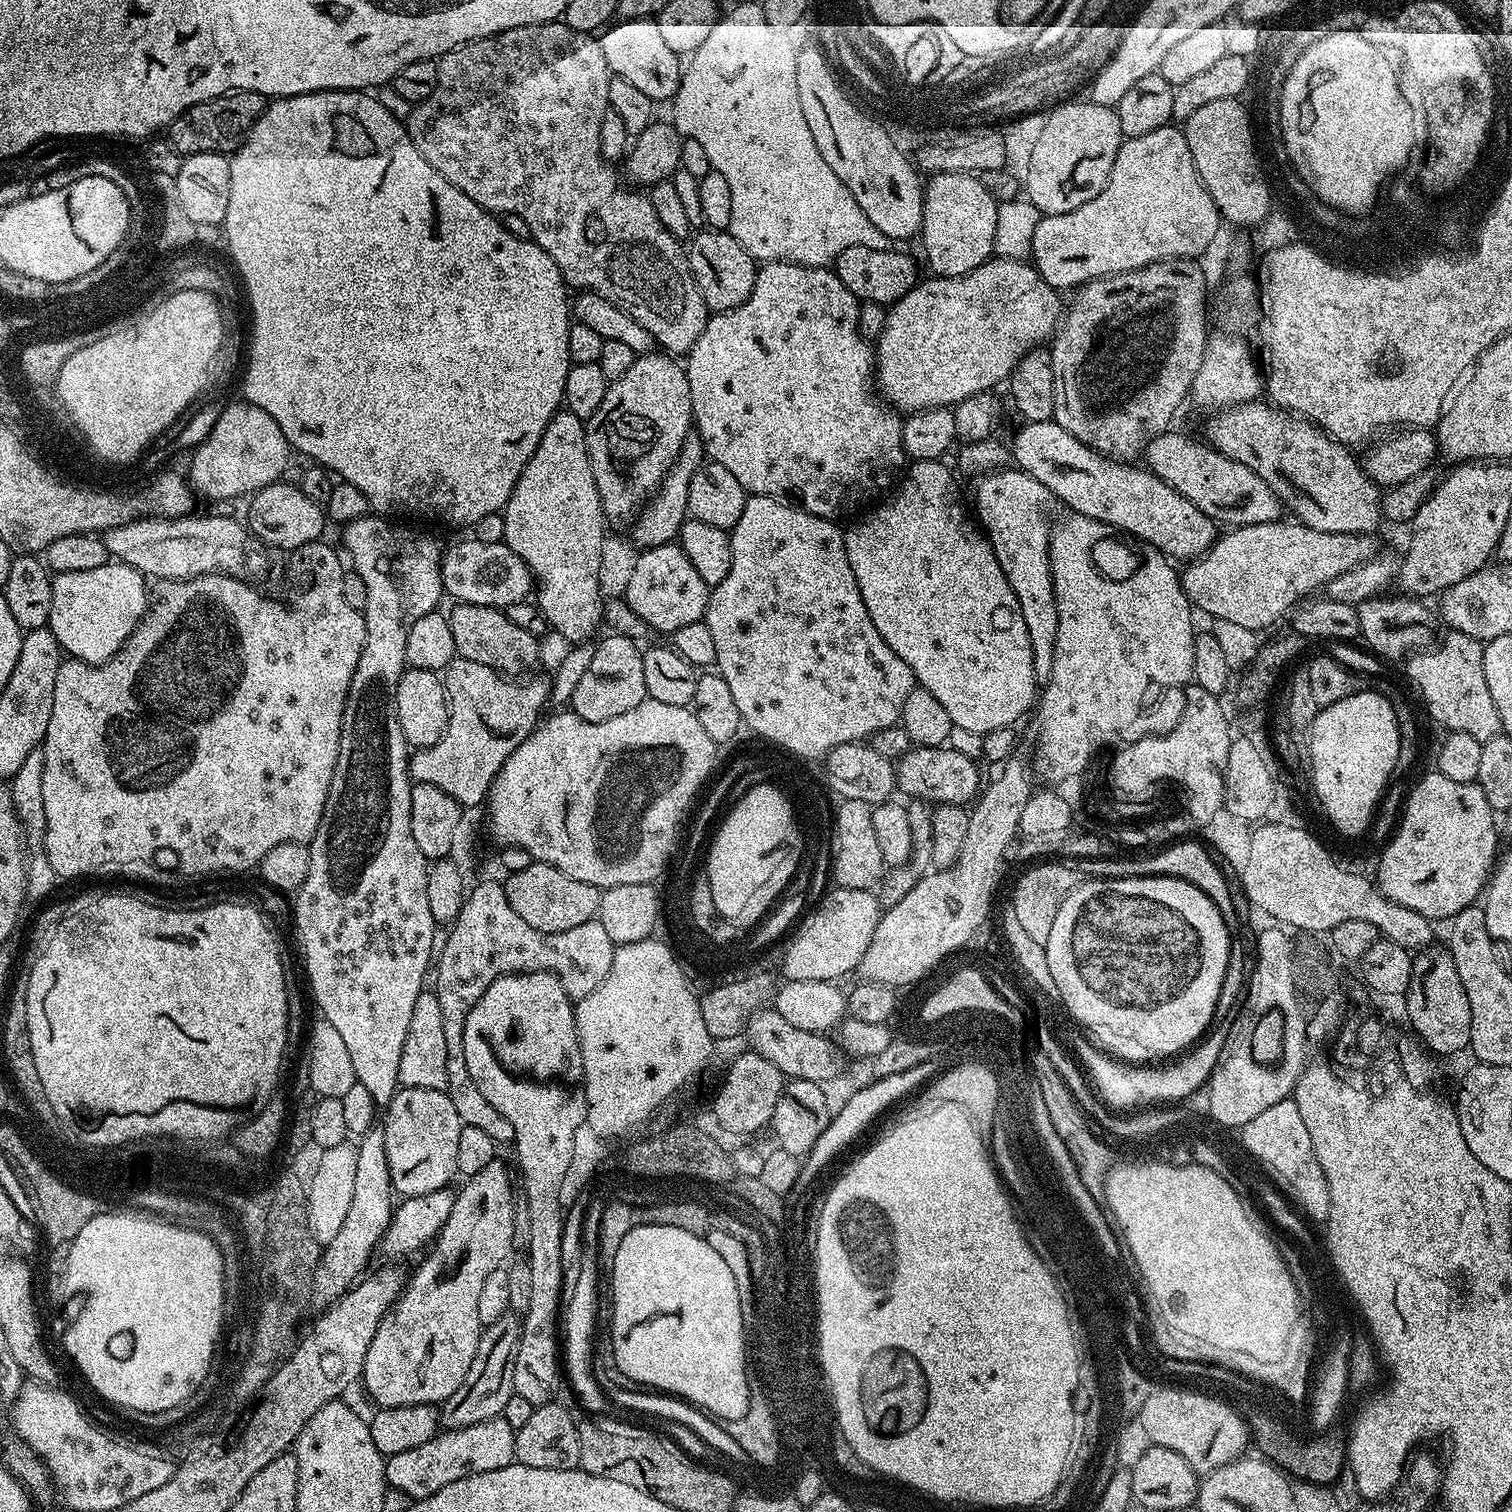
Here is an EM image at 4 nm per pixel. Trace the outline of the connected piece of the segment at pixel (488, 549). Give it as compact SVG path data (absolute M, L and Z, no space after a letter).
M475 538L467 539L460 540L457 544L450 545L449 548L447 545L440 557L440 573L442 574L444 591L449 597L453 596L453 601L506 610L511 604L525 603L533 595L532 571L528 569L526 562L522 562L522 558L518 558L518 554L514 554L514 550L508 548L507 544L503 542L478 542Z

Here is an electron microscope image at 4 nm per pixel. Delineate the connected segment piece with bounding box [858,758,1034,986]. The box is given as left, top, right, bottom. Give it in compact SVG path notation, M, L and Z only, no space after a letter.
M1019 758L1006 760L997 772L1000 773L989 784L987 781L978 799L971 805L966 840L955 862L948 868L932 870L921 875L914 890L910 890L910 894L906 894L902 902L883 909L878 926L874 930L874 938L870 938L870 946L866 946L866 954L858 969L859 975L864 975L861 977L865 981L889 986L916 984L927 972L934 971L951 952L959 953L962 942L973 939L978 933L976 931L983 926L984 919L992 908L996 879L1000 876L1000 863L1003 862L1008 847L1018 840L1022 810L1034 791L1034 768L1029 761L1027 764Z

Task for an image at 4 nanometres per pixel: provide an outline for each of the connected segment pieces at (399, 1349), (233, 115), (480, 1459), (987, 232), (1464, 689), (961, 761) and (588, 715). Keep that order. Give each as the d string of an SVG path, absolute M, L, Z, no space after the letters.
M502 1160L490 1161L478 1174L463 1181L464 1185L456 1192L450 1218L446 1218L434 1243L427 1249L428 1257L417 1266L413 1276L407 1277L400 1299L388 1309L382 1322L378 1322L378 1330L374 1330L374 1338L366 1350L362 1377L362 1385L377 1409L419 1404L439 1406L462 1386L462 1378L466 1378L470 1362L474 1362L482 1331L478 1318L482 1285L494 1270L505 1267L504 1259L511 1254L516 1240L514 1218L518 1196L512 1193L512 1176Z
M234 92L219 96L181 114L167 129L166 136L182 157L215 152L231 154L244 145L244 140L262 118L265 107L266 97L257 92Z
M503 1415L486 1422L474 1422L474 1426L441 1430L434 1438L430 1438L430 1442L414 1446L414 1450L402 1450L402 1454L387 1457L384 1479L387 1487L405 1491L415 1501L425 1500L430 1494L438 1494L442 1486L450 1486L450 1482L510 1466L516 1459L515 1437L516 1429L504 1420Z
M938 172L931 177L932 180L927 181L924 188L924 227L922 229L922 237L924 236L924 252L928 255L928 264L933 268L936 276L965 276L970 274L978 266L987 264L993 255L992 247L994 246L994 226L998 223L998 210L996 205L998 201L994 199L986 190L986 186L981 182L979 175L969 174L966 172Z
M1449 631L1447 635L1444 644L1437 643L1407 657L1409 678L1416 683L1429 714L1444 730L1470 734L1481 742L1501 735L1498 706L1494 706L1490 686L1486 686L1484 644L1461 632Z
M912 746L909 748L908 752L905 753L904 756L900 757L898 763L896 764L896 783L898 785L899 791L902 793L905 792L905 797L915 798L917 800L922 800L925 802L935 802L937 805L942 804L958 804L963 806L968 806L973 803L977 799L978 793L982 788L982 780L980 784L980 768L975 764L974 761L971 760L970 757L967 756L964 752L959 752L958 749L952 748L953 746L941 746L939 748L922 748L919 746Z
M608 634L608 637L593 647L593 658L586 674L574 689L570 703L571 711L586 722L606 722L634 710L646 699L646 678L642 678L642 652L631 636Z

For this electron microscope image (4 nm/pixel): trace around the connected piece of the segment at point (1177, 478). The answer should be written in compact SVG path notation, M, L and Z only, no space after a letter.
M1176 431L1163 432L1146 445L1146 464L1155 476L1165 480L1171 488L1178 490L1178 494L1194 502L1202 514L1221 525L1272 524L1281 519L1280 500L1274 490L1270 490L1270 486L1266 486L1266 482L1254 470L1250 470L1250 466L1228 458L1207 442L1191 440Z

